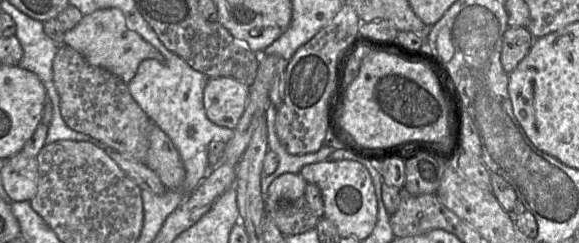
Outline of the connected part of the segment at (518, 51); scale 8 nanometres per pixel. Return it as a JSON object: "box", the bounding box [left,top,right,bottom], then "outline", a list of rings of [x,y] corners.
{"box":[501,27,535,74],"outline":[[[508,27],[503,35],[501,65],[509,74],[526,56],[535,38],[526,27]]]}

